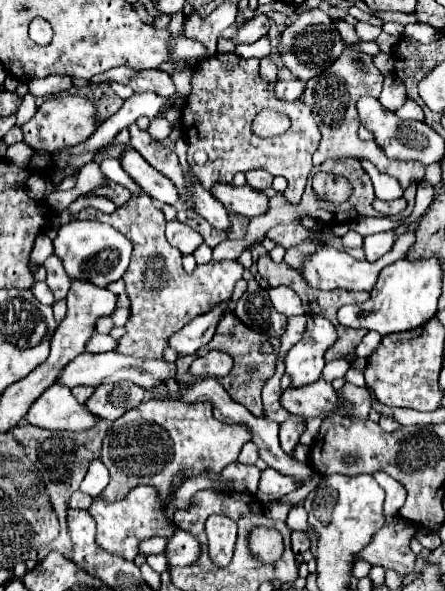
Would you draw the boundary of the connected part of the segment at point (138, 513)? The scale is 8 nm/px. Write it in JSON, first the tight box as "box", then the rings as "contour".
{"box":[90,485,174,559],"contour":[[[138,485],[134,487],[126,499],[120,499],[116,503],[104,503],[102,497],[94,499],[94,505],[90,507],[90,515],[98,523],[96,531],[96,543],[114,555],[122,555],[122,559],[136,559],[138,555],[138,543],[142,539],[160,535],[160,537],[170,537],[174,533],[174,525],[168,523],[164,505],[158,503],[156,489],[154,487],[144,487]]]}

